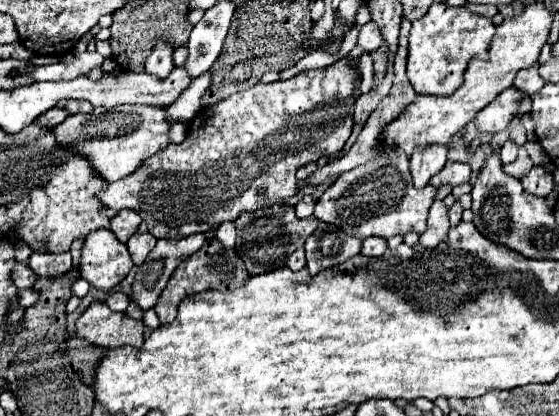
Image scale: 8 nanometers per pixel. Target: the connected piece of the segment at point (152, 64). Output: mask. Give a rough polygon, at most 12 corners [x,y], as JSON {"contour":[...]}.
{"contour":[[157,42],[145,72],[167,78],[173,70],[173,46]]}

